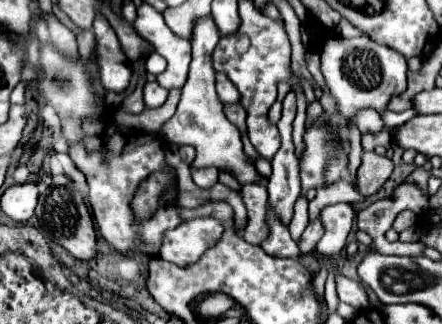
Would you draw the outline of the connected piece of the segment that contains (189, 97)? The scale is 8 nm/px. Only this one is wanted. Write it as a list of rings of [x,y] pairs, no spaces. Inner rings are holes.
[[[210,16],[194,22],[194,32],[190,36],[192,46],[192,62],[190,62],[190,74],[182,88],[182,100],[178,104],[176,114],[162,124],[162,136],[172,144],[190,144],[196,148],[196,158],[190,164],[192,168],[202,166],[216,166],[216,168],[228,168],[232,176],[240,184],[258,182],[262,176],[256,172],[254,166],[246,162],[246,154],[242,152],[242,140],[240,132],[234,124],[230,124],[222,112],[222,102],[216,96],[214,90],[214,68],[212,68],[212,52],[220,40],[218,26]]]

